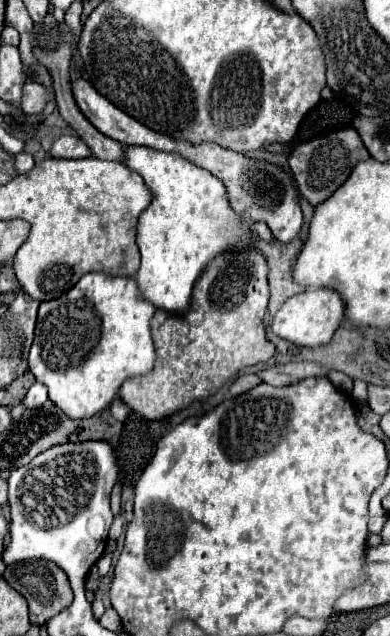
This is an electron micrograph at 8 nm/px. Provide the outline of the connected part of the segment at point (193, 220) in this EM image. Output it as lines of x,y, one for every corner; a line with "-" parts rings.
126,146
124,164
144,178
144,184
148,186
152,194
152,202
138,218
138,232
136,232
136,244
142,254
142,264
136,274
136,280
138,280
142,298
150,300
156,308
162,308
168,312
184,312
190,304
194,282
200,276
200,272
206,268
206,264
222,250
242,248
246,244
252,244
254,230
248,226
250,220
234,214
226,198
226,188
222,186
218,178
194,166
190,160
182,158
178,152
160,152
146,146

